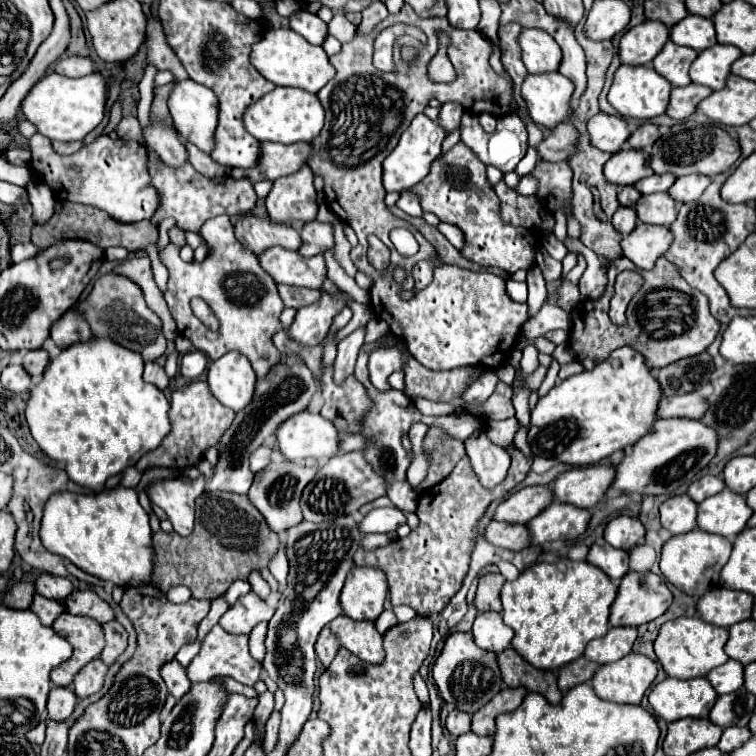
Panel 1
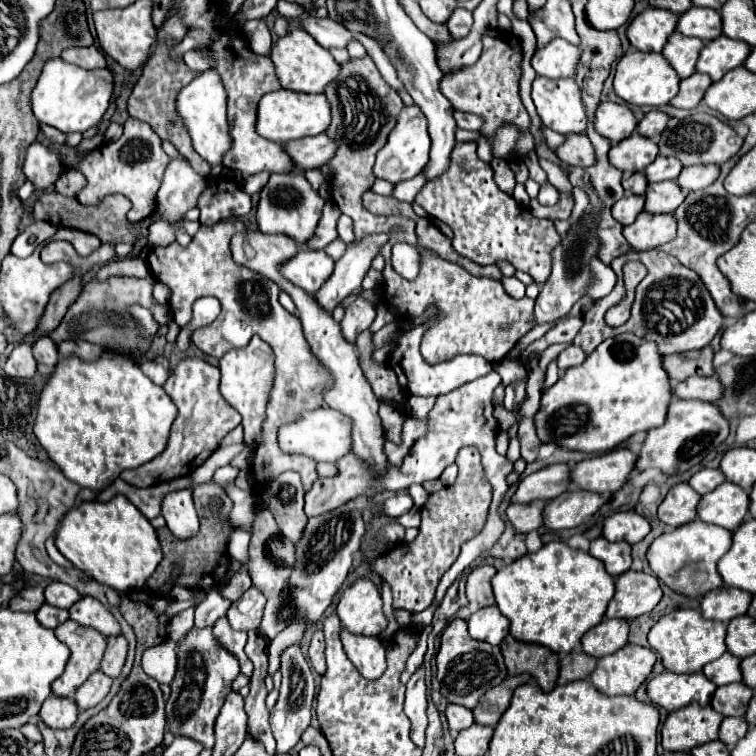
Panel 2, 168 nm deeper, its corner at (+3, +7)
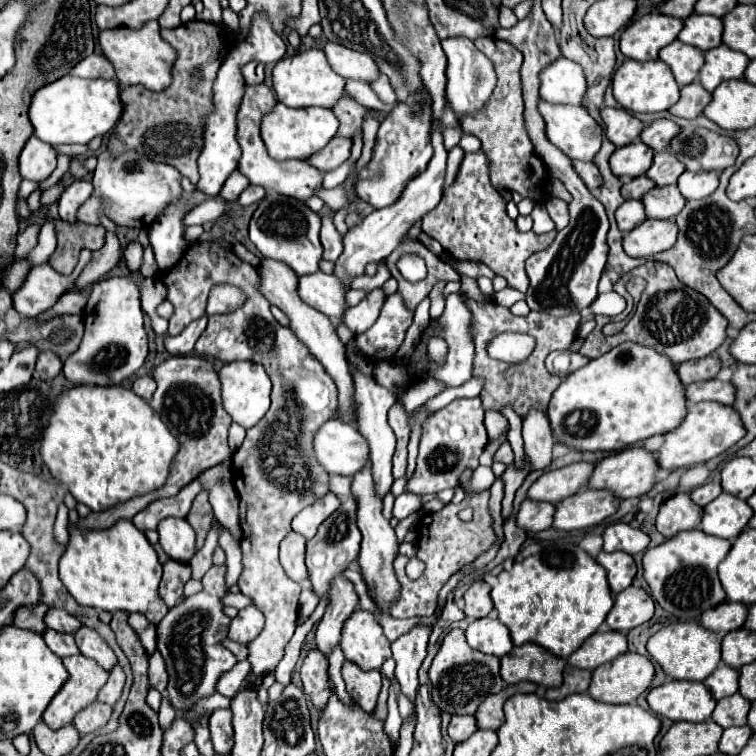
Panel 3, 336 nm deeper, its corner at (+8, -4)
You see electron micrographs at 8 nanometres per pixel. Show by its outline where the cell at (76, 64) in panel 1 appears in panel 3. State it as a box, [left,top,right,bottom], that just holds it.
[71,55,115,79]

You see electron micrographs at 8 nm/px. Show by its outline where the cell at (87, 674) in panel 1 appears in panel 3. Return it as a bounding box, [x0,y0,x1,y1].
[73,701,111,735]

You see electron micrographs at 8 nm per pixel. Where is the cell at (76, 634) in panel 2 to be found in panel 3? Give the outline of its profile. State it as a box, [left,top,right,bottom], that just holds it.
[43,653,109,729]

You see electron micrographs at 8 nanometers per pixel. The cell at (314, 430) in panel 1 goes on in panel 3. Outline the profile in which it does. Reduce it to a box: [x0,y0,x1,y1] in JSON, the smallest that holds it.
[313,419,369,475]

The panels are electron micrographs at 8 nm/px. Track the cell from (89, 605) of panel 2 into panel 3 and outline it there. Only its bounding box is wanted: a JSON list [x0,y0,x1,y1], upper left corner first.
[75,625,117,671]

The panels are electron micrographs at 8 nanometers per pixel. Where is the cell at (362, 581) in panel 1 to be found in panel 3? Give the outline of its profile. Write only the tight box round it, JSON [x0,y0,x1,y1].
[341,609,391,669]

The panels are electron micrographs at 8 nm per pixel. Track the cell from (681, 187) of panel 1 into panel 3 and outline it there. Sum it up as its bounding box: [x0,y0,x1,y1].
[679,171,719,201]

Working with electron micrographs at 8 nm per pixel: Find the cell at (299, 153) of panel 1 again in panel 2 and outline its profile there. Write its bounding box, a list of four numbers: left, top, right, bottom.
[284,134,336,170]

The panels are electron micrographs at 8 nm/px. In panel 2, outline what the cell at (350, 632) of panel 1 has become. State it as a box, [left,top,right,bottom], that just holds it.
[340,630,386,680]

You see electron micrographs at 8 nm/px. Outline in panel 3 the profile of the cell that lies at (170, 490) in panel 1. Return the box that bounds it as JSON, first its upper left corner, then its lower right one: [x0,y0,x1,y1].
[157,517,195,563]

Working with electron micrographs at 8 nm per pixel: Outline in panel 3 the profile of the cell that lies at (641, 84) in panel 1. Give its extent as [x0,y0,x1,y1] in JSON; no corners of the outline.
[613,61,679,113]

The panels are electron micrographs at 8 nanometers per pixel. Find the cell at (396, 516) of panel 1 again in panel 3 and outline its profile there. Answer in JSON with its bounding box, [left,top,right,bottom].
[393,493,421,519]

